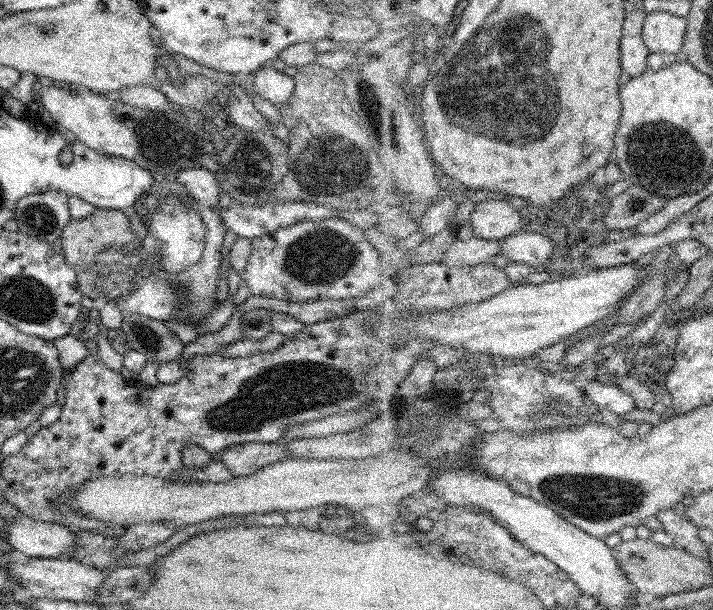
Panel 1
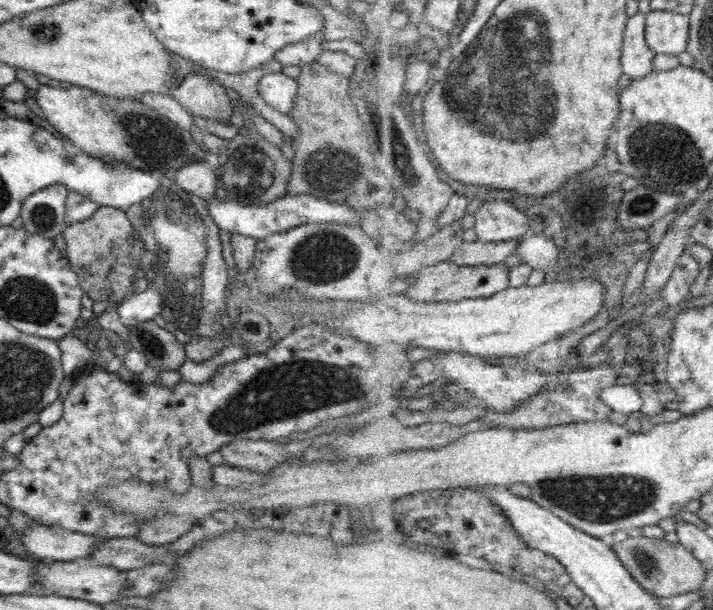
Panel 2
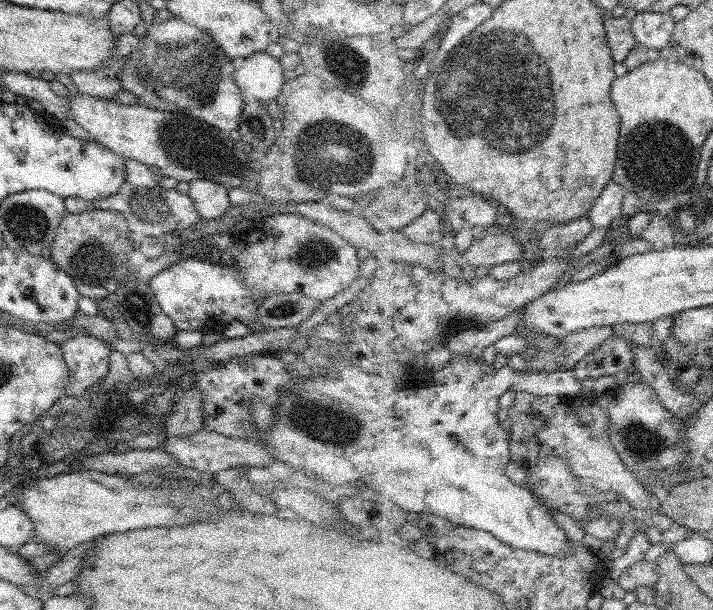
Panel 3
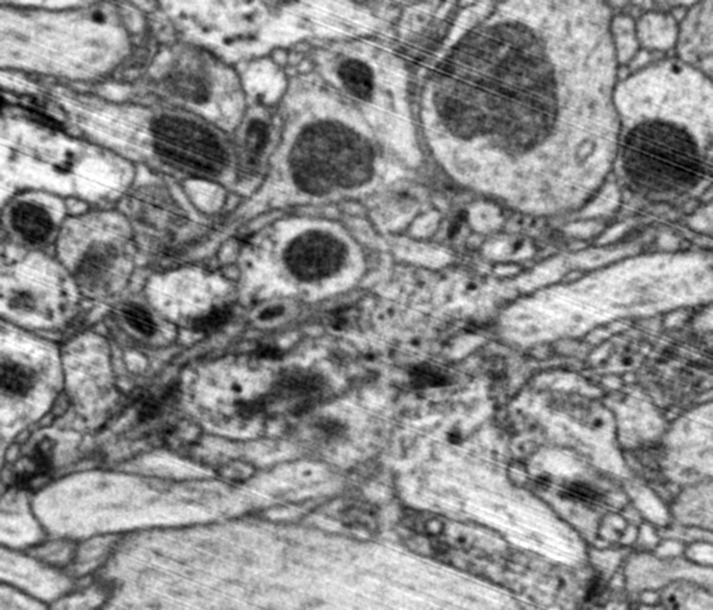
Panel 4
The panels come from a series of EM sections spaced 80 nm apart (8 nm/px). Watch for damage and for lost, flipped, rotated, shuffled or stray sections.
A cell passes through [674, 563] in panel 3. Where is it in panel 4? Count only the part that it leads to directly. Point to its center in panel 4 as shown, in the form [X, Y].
[692, 603]

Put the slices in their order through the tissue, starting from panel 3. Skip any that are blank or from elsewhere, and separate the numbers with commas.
3, 4, 1, 2

